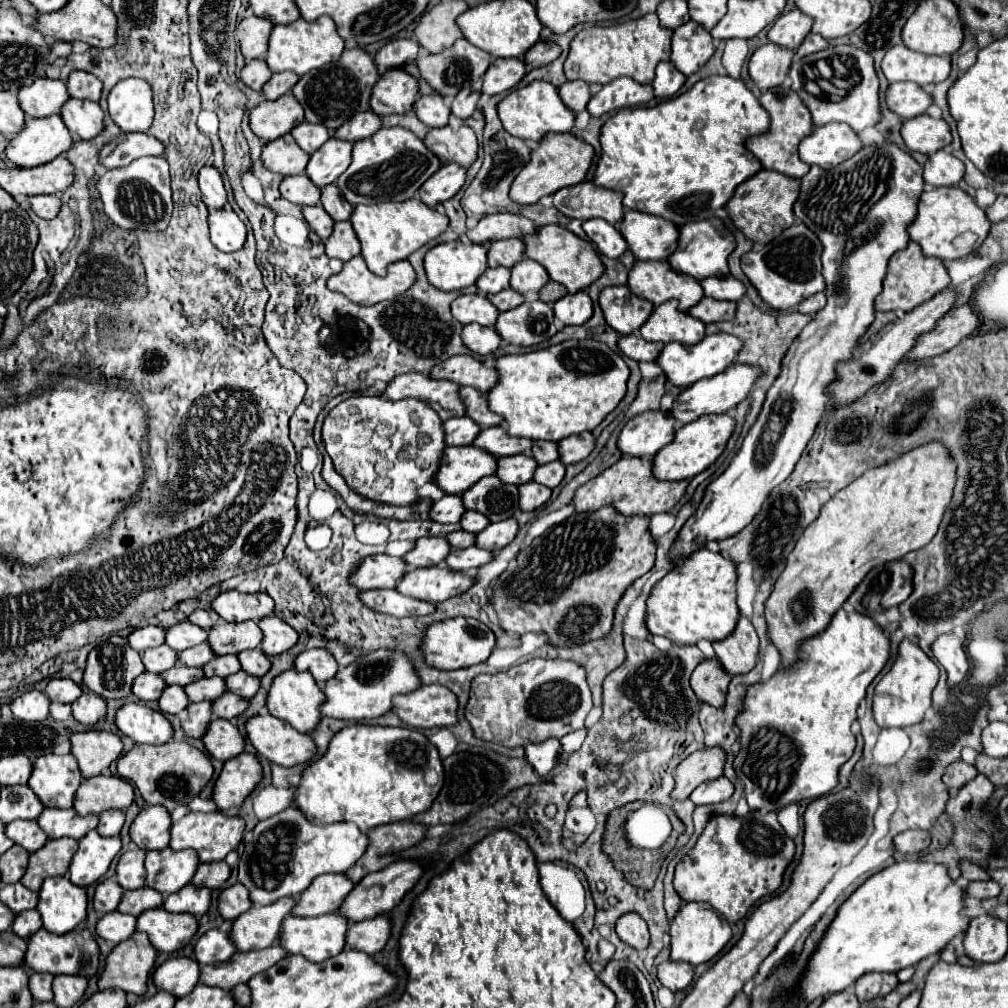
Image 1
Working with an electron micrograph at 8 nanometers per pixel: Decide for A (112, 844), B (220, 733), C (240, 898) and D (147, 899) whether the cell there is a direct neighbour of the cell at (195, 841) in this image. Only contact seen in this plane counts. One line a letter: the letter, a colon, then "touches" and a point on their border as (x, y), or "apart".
A: apart
B: apart
C: apart
D: apart

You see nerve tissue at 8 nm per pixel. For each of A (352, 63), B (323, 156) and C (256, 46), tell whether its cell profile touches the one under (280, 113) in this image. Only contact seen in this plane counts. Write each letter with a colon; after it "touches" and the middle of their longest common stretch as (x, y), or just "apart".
A: touches (299, 104)
B: apart
C: apart

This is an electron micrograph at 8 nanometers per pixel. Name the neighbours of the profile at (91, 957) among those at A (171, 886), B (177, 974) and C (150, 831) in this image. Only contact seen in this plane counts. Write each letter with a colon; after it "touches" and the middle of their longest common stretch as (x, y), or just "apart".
A: apart
B: apart
C: apart

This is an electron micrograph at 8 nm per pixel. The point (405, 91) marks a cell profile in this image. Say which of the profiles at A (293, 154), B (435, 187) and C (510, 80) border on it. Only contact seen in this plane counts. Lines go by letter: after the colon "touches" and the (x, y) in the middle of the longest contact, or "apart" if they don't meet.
A: apart
B: apart
C: apart

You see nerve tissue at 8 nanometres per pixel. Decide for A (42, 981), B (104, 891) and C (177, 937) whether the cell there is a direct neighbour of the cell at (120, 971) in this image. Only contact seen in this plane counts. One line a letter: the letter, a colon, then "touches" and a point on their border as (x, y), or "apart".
A: apart
B: apart
C: touches (149, 939)

